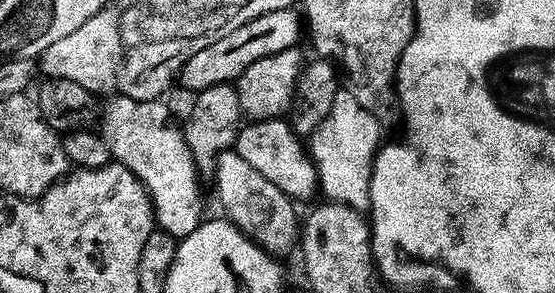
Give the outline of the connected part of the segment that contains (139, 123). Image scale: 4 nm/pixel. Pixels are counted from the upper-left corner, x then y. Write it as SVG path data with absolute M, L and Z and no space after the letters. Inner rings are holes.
M114 95L107 104L107 135L113 147L113 159L127 166L147 190L153 203L156 227L175 237L191 234L203 222L201 196L197 193L199 173L193 152L185 137L185 129L173 117L164 99L136 100L130 96Z

